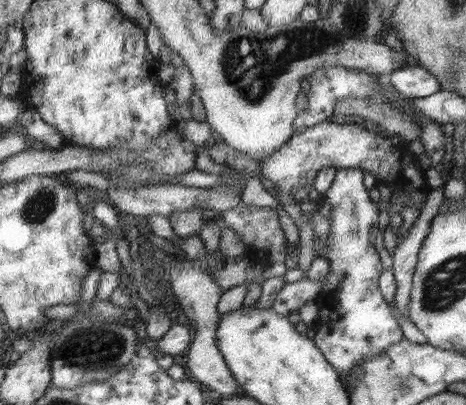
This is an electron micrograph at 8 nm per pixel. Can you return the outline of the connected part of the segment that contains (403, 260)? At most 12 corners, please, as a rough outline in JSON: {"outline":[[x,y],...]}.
{"outline":[[432,189],[408,235],[392,253],[397,308],[407,306],[418,251],[444,202]]}

